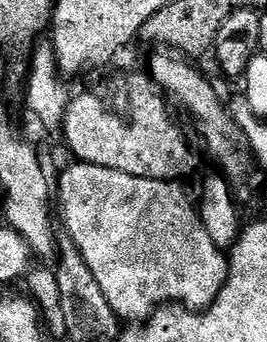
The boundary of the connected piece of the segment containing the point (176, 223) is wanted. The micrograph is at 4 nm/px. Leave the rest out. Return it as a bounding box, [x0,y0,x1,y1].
[61,161,229,324]

